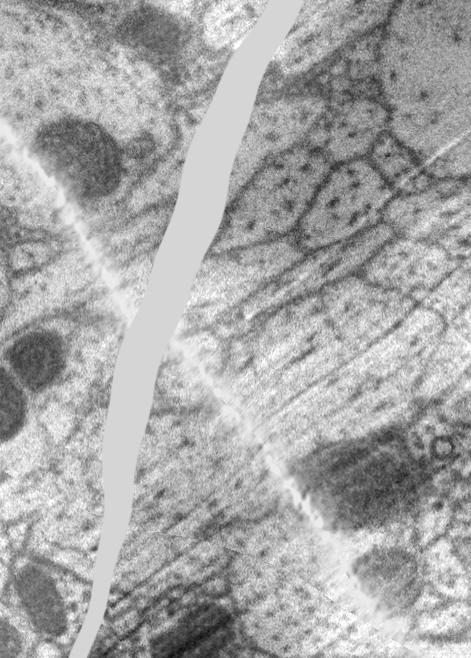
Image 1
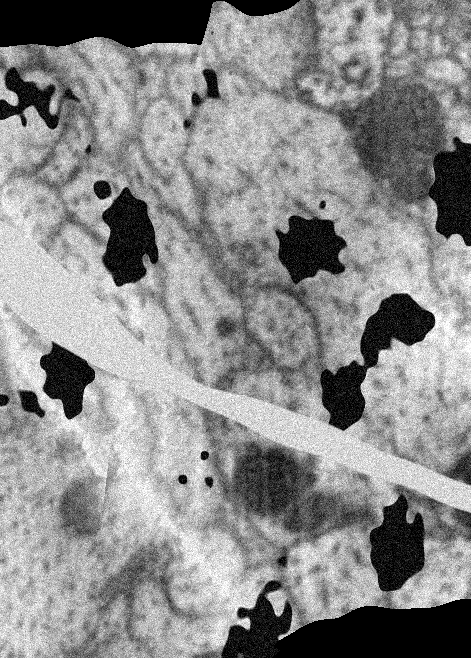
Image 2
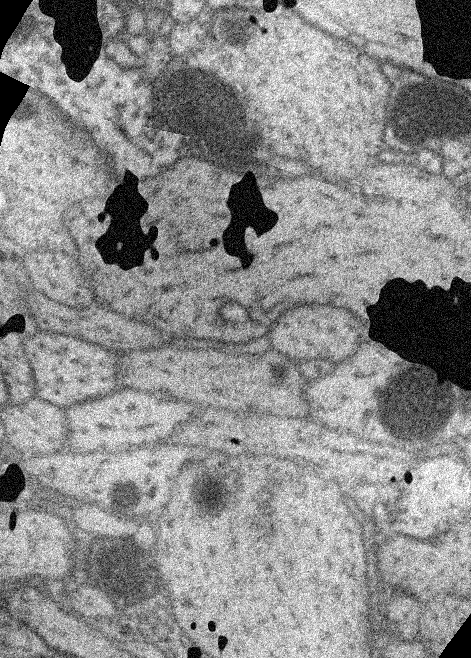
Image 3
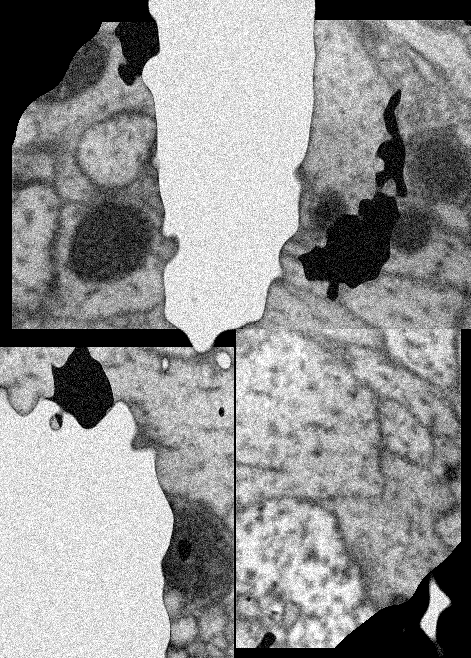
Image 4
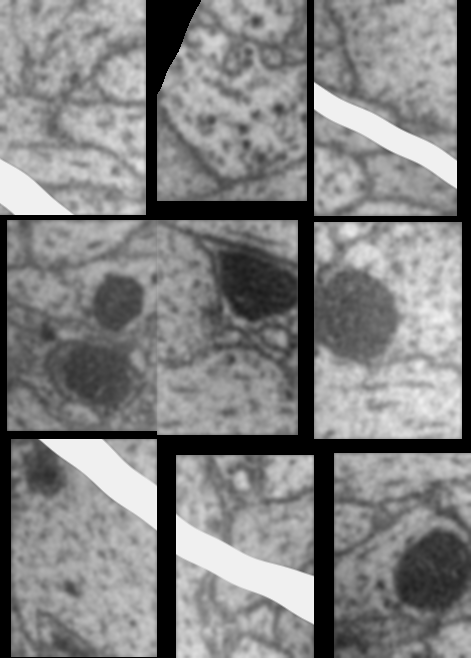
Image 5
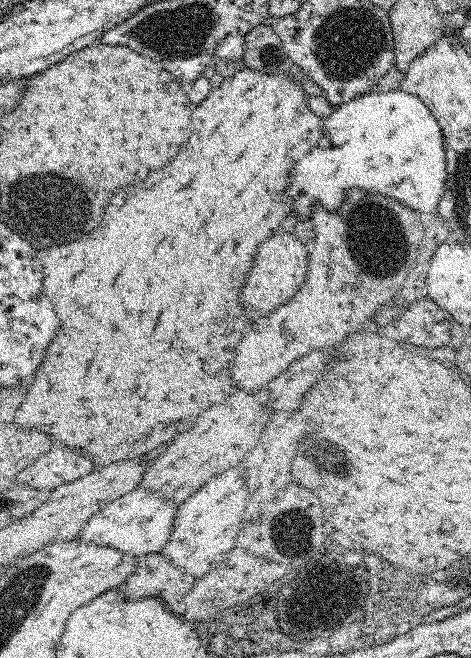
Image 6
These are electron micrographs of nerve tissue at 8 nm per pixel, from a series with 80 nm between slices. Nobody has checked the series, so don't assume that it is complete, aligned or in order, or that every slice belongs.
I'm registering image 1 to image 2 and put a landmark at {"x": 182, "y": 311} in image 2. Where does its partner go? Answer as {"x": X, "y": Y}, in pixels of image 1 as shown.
{"x": 216, "y": 264}

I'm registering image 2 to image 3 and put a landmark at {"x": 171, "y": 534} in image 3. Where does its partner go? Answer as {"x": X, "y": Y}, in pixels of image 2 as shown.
{"x": 19, "y": 439}

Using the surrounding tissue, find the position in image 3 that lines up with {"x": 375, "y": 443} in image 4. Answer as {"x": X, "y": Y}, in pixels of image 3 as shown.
{"x": 77, "y": 256}

